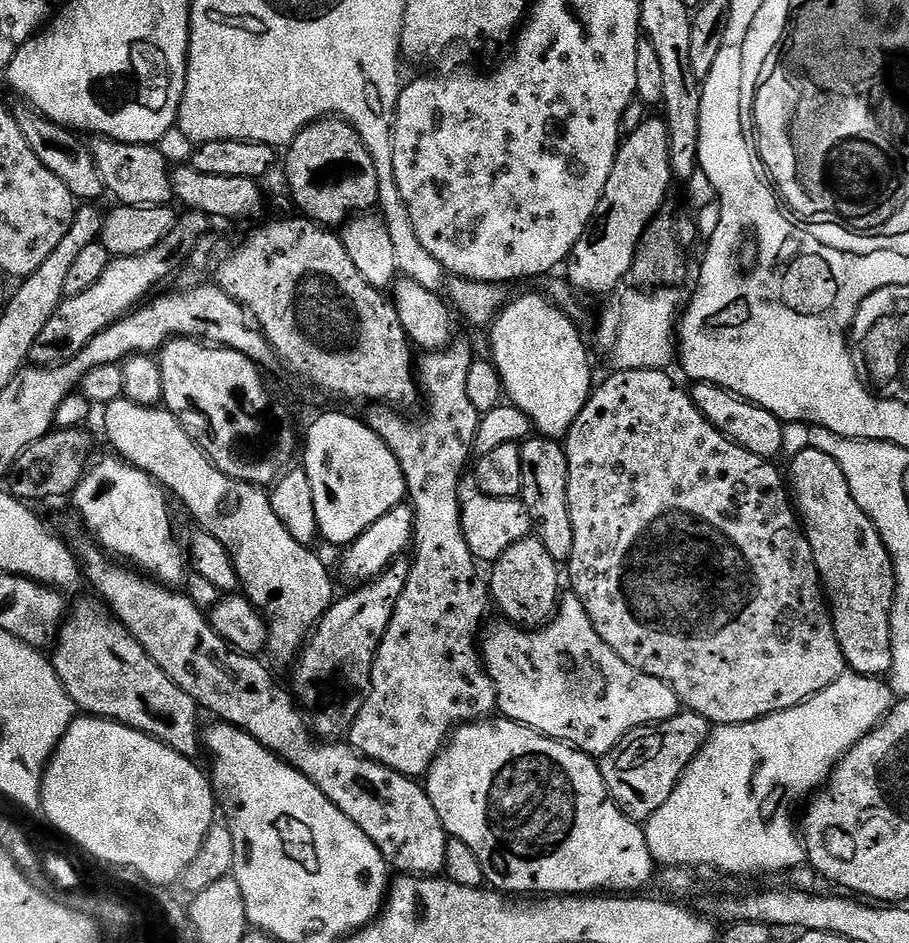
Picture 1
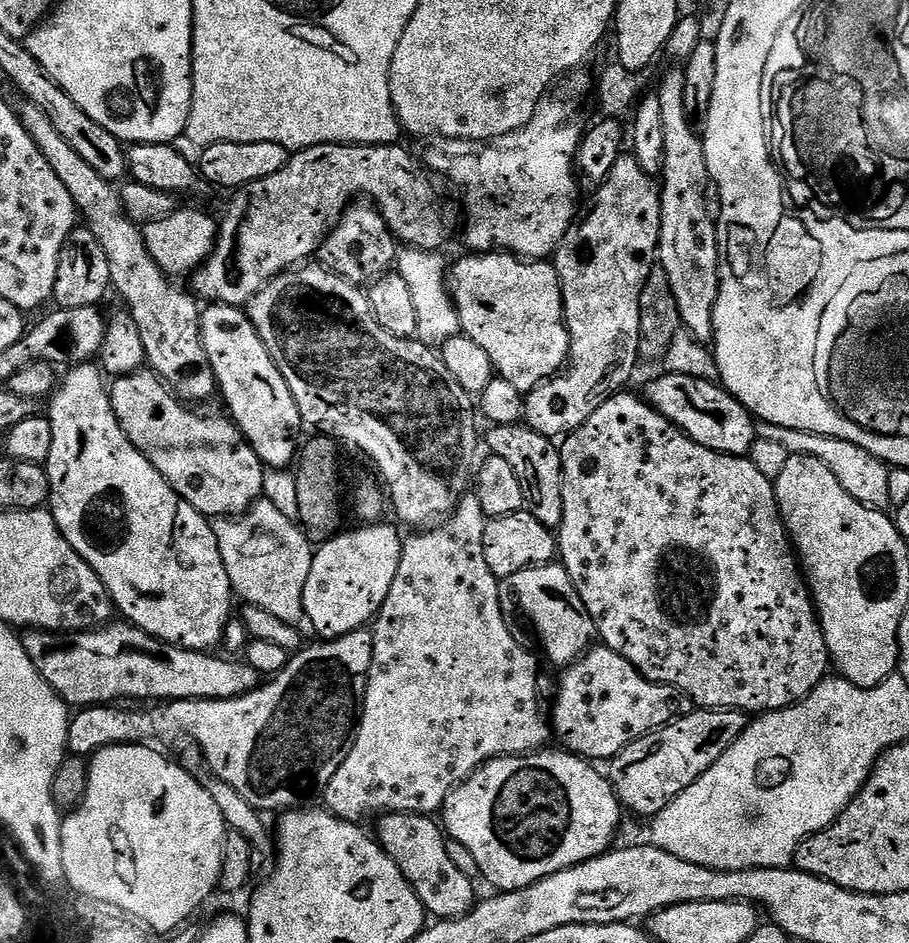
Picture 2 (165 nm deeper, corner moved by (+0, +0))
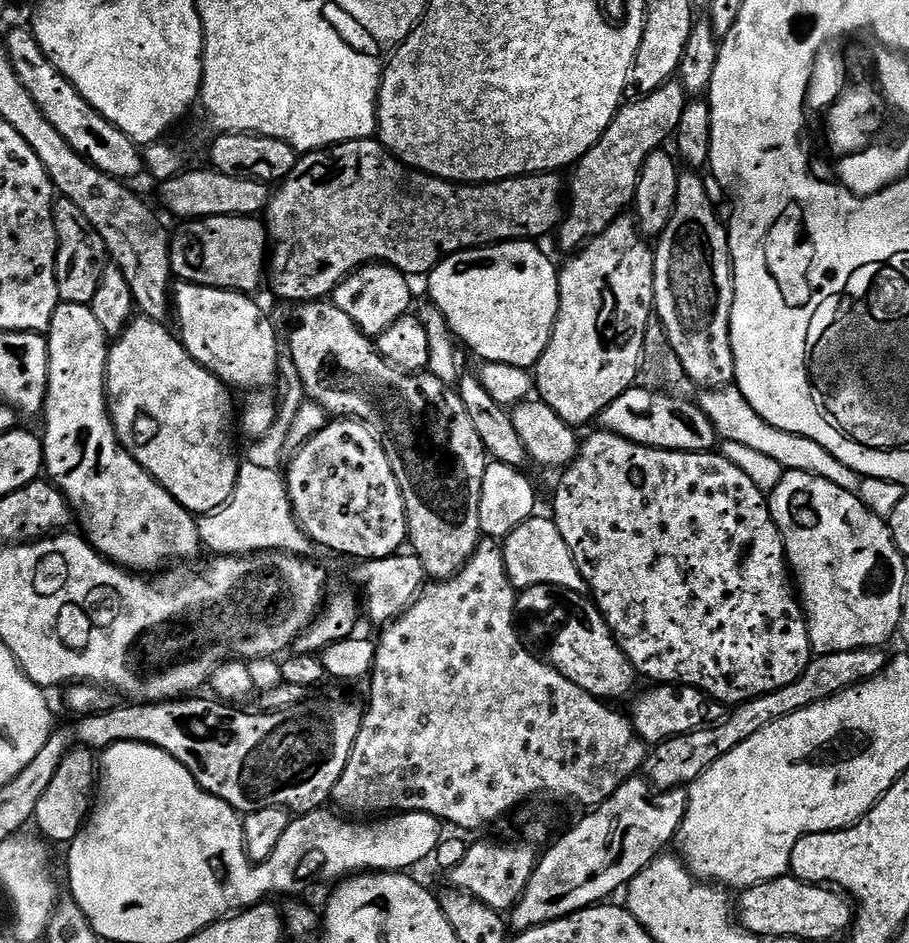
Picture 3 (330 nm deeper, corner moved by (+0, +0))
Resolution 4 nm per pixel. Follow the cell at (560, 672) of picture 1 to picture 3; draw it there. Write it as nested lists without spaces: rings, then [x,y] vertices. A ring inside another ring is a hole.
[[[652,686],[649,692],[641,691],[640,700],[633,699],[630,721],[636,735],[645,745],[655,746],[675,736],[685,736],[687,732],[720,723],[726,715],[725,705],[711,696],[706,696],[697,688],[683,686]],[[636,700],[636,701],[635,701]]]

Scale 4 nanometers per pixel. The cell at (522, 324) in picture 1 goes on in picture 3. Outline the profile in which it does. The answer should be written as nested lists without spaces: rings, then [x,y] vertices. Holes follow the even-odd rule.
[[[505,240],[503,244],[489,244],[479,248],[469,248],[463,252],[456,252],[453,256],[445,256],[426,277],[428,292],[432,295],[431,303],[446,318],[448,328],[452,331],[453,337],[461,345],[464,344],[476,356],[481,356],[481,361],[490,364],[505,364],[506,366],[518,366],[529,370],[535,369],[536,363],[542,358],[542,354],[548,349],[548,343],[554,330],[554,322],[560,305],[560,273],[557,265],[552,265],[552,260],[540,249],[539,243],[531,240]]]

